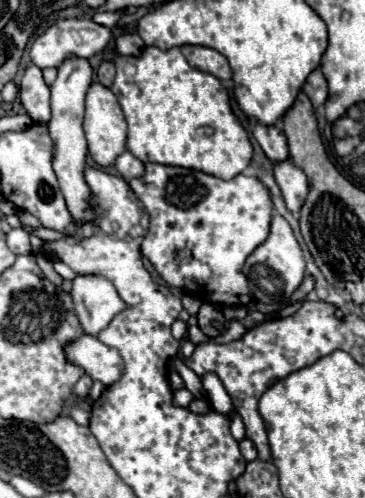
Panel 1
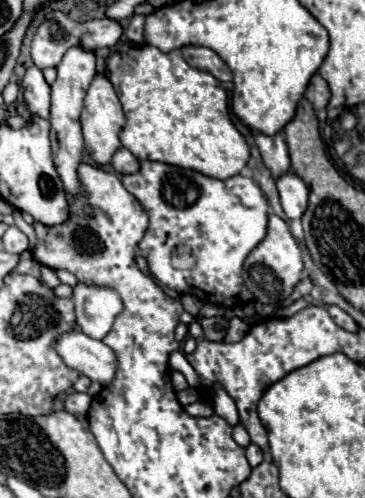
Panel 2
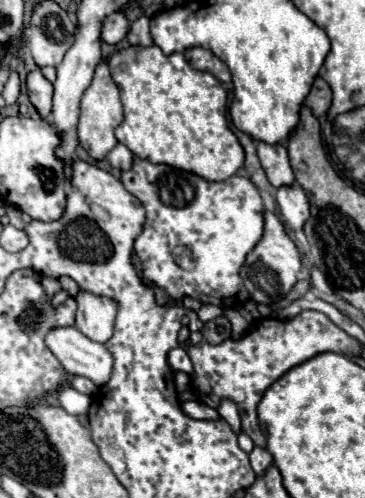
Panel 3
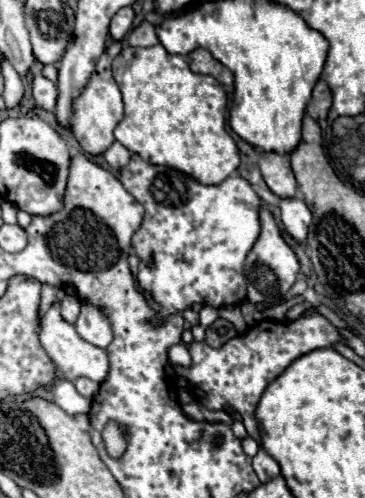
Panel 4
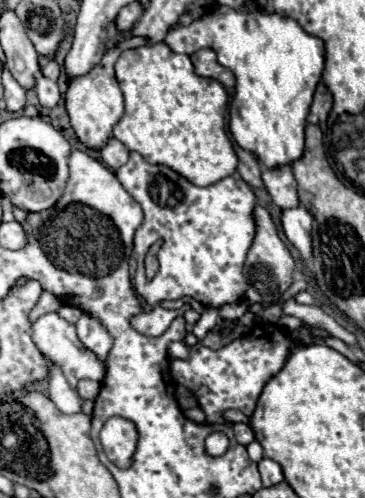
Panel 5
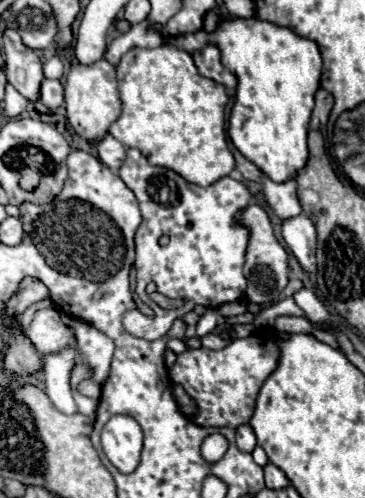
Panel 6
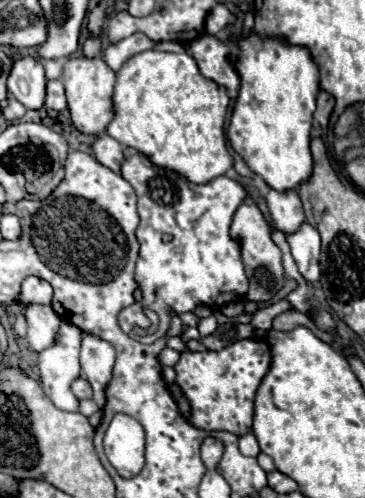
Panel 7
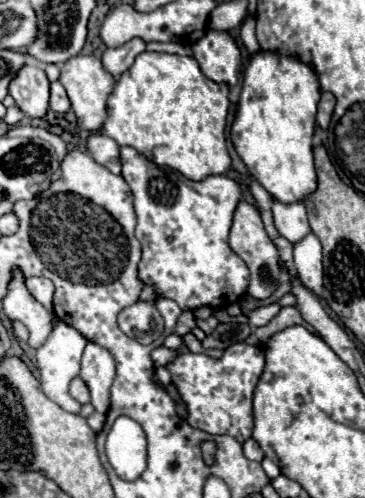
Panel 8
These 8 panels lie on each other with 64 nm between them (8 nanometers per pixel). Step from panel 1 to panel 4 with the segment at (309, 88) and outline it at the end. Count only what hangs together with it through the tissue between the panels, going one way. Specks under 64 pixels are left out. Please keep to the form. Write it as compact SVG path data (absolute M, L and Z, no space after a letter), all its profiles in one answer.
M318 80L312 92L312 100L308 104L308 112L316 114L318 118L326 118L330 106L332 106L332 92L324 80Z

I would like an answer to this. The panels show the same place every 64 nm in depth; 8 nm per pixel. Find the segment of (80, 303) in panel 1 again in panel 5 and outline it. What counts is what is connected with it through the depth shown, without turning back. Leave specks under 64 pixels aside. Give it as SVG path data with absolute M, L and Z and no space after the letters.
M84 312L76 324L76 332L78 332L78 340L84 344L84 348L94 352L96 358L104 364L108 358L108 352L112 350L112 336L108 334L108 330L96 318L92 318Z

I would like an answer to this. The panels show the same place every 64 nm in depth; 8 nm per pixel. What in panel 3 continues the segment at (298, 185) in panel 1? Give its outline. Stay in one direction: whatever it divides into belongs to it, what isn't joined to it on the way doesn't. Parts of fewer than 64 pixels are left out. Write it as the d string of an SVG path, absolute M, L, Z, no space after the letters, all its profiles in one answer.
M294 184L290 188L280 188L276 194L276 202L278 202L282 218L286 220L290 230L294 230L294 232L304 230L304 224L310 216L308 198L306 198L304 190L298 184Z

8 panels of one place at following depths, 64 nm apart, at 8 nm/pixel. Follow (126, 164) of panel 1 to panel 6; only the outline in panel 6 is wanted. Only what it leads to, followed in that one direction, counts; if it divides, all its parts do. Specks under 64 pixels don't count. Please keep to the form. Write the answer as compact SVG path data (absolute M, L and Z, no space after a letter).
M108 134L96 144L96 150L98 150L98 160L102 164L106 164L114 174L118 174L118 168L122 166L124 158L126 158L126 148Z

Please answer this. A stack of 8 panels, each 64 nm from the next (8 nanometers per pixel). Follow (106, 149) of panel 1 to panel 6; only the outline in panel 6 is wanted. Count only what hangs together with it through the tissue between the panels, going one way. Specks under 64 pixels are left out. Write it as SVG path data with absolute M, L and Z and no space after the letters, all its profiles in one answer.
M76 60L70 64L68 76L66 76L66 110L68 110L68 122L76 130L78 136L98 142L106 136L108 126L120 116L120 98L118 98L118 82L116 82L116 70L108 60L98 60L96 64L76 64Z

